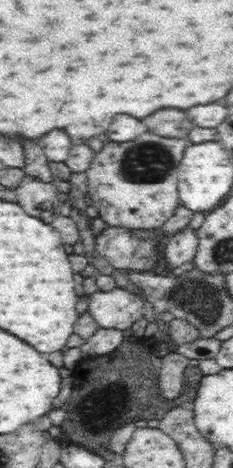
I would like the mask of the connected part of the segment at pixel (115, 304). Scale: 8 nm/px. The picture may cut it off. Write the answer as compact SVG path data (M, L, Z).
M116 286L107 292L98 290L89 298L87 310L99 327L123 331L131 328L136 320L144 318L144 306L147 305L142 296Z

